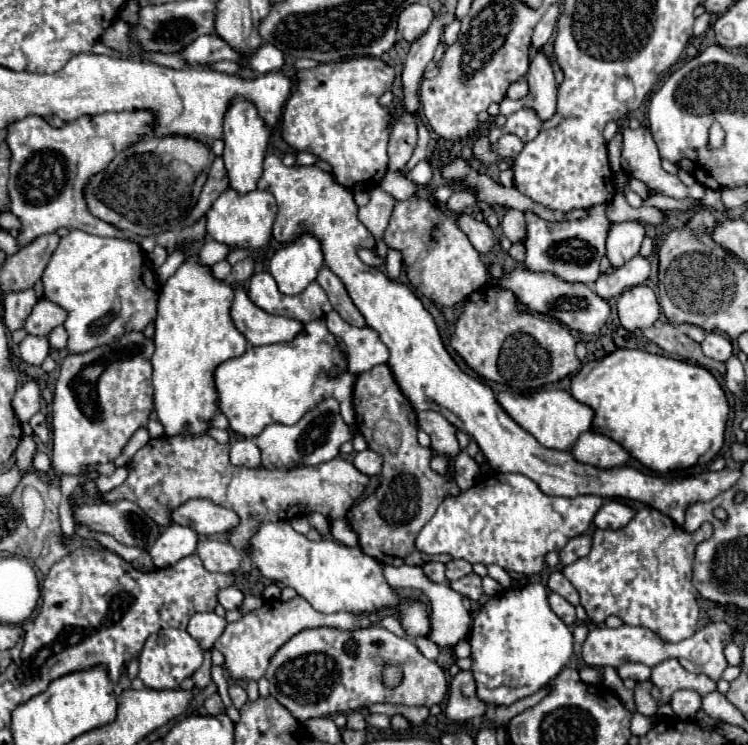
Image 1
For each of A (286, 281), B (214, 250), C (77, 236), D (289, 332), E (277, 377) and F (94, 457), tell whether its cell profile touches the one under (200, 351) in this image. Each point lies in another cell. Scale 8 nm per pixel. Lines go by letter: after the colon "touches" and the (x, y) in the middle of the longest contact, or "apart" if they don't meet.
A: apart
B: touches (201, 264)
C: touches (157, 302)
D: touches (232, 319)
E: touches (214, 375)
F: touches (151, 376)

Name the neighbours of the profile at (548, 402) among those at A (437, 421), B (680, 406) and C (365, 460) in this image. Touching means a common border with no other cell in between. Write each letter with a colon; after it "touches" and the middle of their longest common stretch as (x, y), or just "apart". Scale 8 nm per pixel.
A: apart
B: touches (585, 404)
C: apart

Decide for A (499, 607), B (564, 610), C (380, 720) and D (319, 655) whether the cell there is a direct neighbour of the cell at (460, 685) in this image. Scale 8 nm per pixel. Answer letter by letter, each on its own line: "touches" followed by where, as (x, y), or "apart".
A: touches (476, 689)
B: apart
C: apart
D: touches (448, 690)

